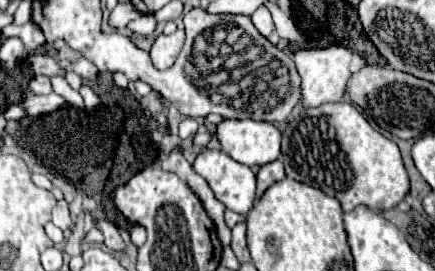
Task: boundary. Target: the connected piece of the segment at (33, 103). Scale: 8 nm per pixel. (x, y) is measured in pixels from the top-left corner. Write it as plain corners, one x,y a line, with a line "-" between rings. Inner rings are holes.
28,94
22,100
22,106
28,110
28,116
38,116
38,114
48,114
52,110
58,110
66,104
66,100
58,94
48,94
48,96
36,96
36,94

